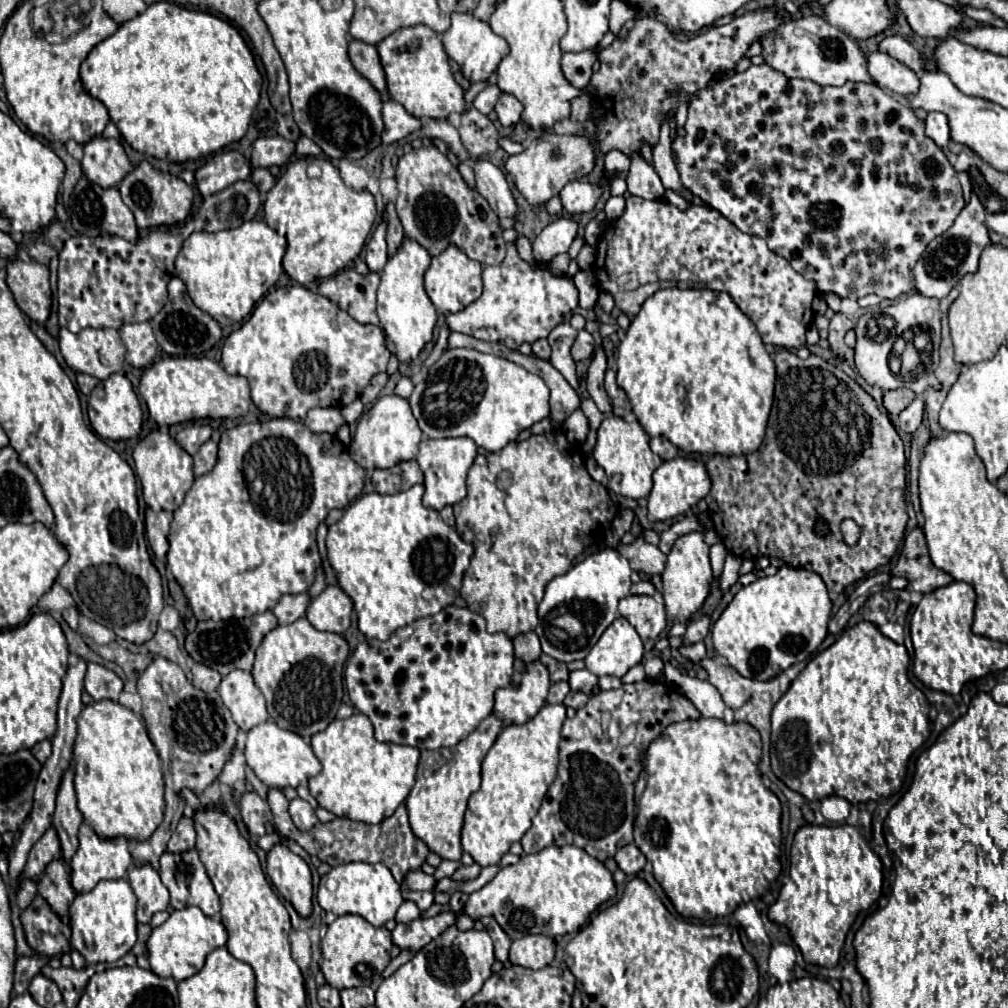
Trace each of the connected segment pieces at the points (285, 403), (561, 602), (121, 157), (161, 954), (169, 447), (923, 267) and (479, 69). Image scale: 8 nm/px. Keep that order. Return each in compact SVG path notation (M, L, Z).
M283 286L267 292L267 296L263 296L263 300L255 306L251 318L225 338L221 362L225 372L241 374L249 380L253 404L261 412L273 418L287 416L303 422L307 410L315 406L343 408L357 400L371 378L385 372L389 356L391 354L385 348L385 336L379 326L359 324L337 304L305 286Z
M617 550L591 554L583 562L575 564L567 574L555 576L545 588L545 596L539 604L539 624L535 628L543 652L565 664L585 658L605 628L617 618L617 602L631 594L629 576L631 566Z
M97 136L87 142L83 150L83 174L101 188L119 186L119 180L123 180L123 176L127 176L127 172L131 172L133 168L119 140Z
M187 906L183 910L175 910L161 926L153 928L153 934L147 942L151 970L163 978L175 978L177 982L191 978L197 974L203 964L205 956L227 942L227 930L221 920L205 916L197 906Z
M151 432L145 436L133 450L133 460L143 486L143 498L151 510L173 512L183 504L183 498L193 484L193 458L169 434Z
M971 192L969 204L959 212L953 226L947 232L943 232L941 236L937 236L925 248L923 256L917 260L913 274L915 274L915 288L919 294L929 296L929 298L945 298L951 292L951 288L961 282L961 278L965 274L977 272L979 256L981 256L983 248L991 244L989 228L985 226L985 216L987 216L985 206L979 202L977 194Z
M469 12L451 16L451 28L443 34L443 46L449 58L461 66L463 78L471 84L485 82L497 70L503 56L507 56L507 42L501 36L497 36L487 22L477 20Z

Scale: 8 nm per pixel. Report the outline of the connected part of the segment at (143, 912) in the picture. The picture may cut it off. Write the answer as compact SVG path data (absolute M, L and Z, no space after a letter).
M149 864L129 870L129 884L137 896L137 922L147 924L155 912L167 910L169 892Z

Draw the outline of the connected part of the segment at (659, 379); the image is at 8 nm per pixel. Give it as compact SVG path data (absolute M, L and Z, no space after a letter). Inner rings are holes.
M667 288L655 292L651 298L645 300L641 306L639 314L633 318L627 336L621 340L617 348L617 384L619 388L625 390L631 408L643 426L643 430L655 438L655 436L665 436L683 452L691 454L721 454L721 456L741 456L741 454L751 454L755 452L765 436L765 426L767 418L771 412L773 404L773 390L775 390L775 364L773 358L767 354L761 336L755 328L755 324L737 308L737 304L725 294L725 292L713 292L709 288L699 288L699 290L681 290L681 288Z

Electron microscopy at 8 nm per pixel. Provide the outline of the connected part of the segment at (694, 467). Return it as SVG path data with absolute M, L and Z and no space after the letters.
M675 458L675 460L663 462L653 474L653 488L647 498L647 518L651 522L657 522L657 520L669 520L679 514L685 514L701 498L707 496L709 488L711 488L711 480L707 476L703 462L693 458Z

